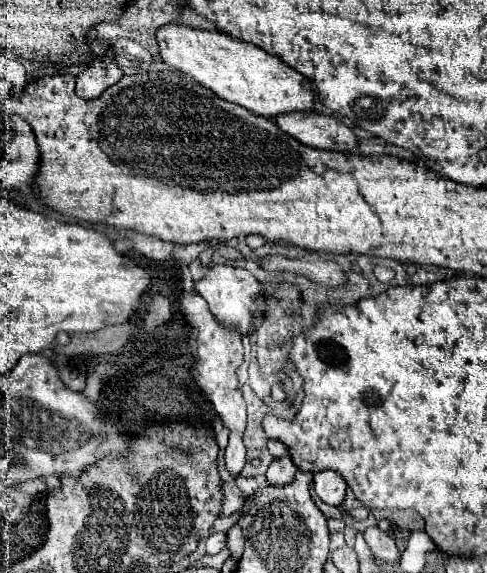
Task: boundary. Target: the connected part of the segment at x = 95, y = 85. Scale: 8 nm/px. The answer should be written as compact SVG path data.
M93 60L91 66L77 76L75 92L77 92L77 96L81 96L85 100L93 100L93 98L101 96L109 86L119 82L121 76L123 76L123 72L115 64L111 64L107 60Z

